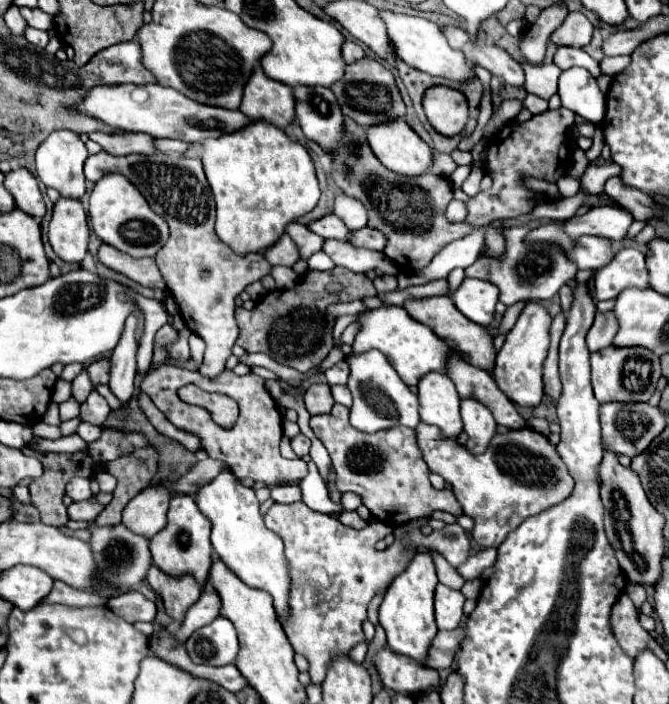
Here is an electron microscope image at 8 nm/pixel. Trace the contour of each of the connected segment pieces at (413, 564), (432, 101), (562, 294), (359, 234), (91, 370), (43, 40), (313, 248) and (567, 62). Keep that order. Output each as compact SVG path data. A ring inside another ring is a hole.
M415 552L409 560L407 568L393 580L393 584L385 592L385 600L379 608L379 622L387 632L387 646L403 656L417 660L419 664L425 662L429 644L437 634L435 614L433 614L433 590L437 586L437 572L431 552Z
M433 86L423 96L423 108L429 124L443 136L457 136L467 124L467 102L459 90Z
M564 285L558 292L560 298L560 305L562 307L563 313L566 315L571 308L573 301L573 291L568 285Z
M361 228L353 232L353 240L351 244L361 246L361 248L369 248L369 250L379 250L383 252L383 248L387 246L387 236L375 228Z
M101 358L95 364L89 364L87 374L89 374L93 388L97 388L99 384L107 384L107 380L109 380L109 360Z
M27 28L27 30L25 30L25 38L27 38L31 44L39 46L39 48L45 48L45 46L49 44L49 34L47 34L47 32L43 32L43 30Z
M293 222L289 228L287 228L287 234L293 236L293 240L297 240L297 246L299 246L299 252L301 256L307 260L311 254L319 252L323 248L323 238L313 234L307 226L299 224L299 222Z
M559 46L557 48L557 54L555 54L555 64L561 68L561 70L569 70L573 66L581 66L581 68L587 68L593 78L599 78L603 76L601 68L599 68L599 62L593 60L585 50L581 48L573 48L573 46Z

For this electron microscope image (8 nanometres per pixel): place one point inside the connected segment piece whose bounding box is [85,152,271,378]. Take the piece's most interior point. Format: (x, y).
(203, 274)

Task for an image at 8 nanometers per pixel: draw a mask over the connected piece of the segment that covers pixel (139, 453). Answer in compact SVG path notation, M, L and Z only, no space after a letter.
M151 446L135 450L131 456L109 462L105 470L115 474L117 488L111 504L97 516L97 526L117 526L127 502L151 484L157 472L157 452Z

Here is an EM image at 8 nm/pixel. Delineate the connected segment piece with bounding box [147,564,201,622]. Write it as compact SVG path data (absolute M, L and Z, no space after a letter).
M153 564L147 570L147 582L149 586L161 594L165 610L171 618L175 618L177 622L183 620L187 608L191 604L197 602L197 598L201 596L201 586L193 580L193 576L167 576L165 572L157 570Z

